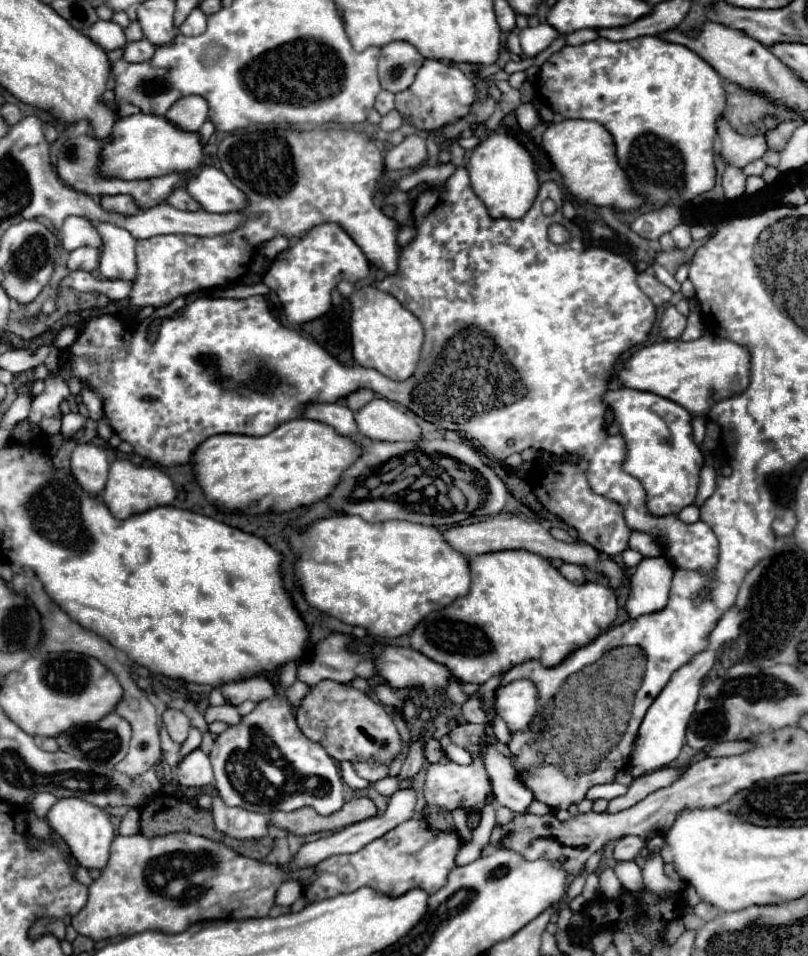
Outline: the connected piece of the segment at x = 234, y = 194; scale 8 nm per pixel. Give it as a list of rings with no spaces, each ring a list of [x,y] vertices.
[[[207,163],[185,181],[185,191],[209,213],[231,213],[247,205],[245,193],[237,189],[221,169]]]

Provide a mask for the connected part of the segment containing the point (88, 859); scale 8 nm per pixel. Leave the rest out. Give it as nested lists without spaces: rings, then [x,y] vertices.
[[[65,797],[65,799],[59,799],[49,809],[47,823],[67,843],[67,847],[71,849],[71,853],[79,861],[79,865],[83,865],[85,869],[103,869],[107,865],[109,847],[115,837],[115,829],[109,821],[109,815],[103,809],[91,805],[83,799],[77,799],[77,797]]]

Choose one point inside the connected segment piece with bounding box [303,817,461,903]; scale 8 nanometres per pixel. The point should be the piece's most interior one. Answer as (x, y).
(411, 855)

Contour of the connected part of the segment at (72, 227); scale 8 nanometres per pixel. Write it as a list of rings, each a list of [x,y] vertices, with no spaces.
[[[67,217],[63,223],[63,249],[67,253],[75,251],[77,247],[101,247],[101,237],[95,225],[85,217]]]

